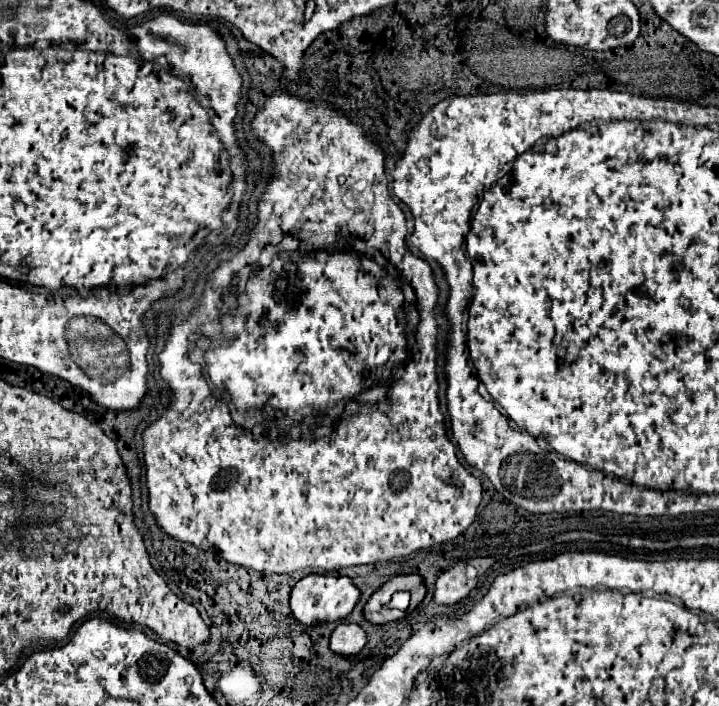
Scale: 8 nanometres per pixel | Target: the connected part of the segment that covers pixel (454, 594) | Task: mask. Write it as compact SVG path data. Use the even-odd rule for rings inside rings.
M476 557L465 561L458 561L453 568L449 568L447 572L443 572L437 578L437 584L435 584L435 602L437 604L457 604L459 600L467 598L471 594L471 590L477 586L480 578L474 565L476 565Z

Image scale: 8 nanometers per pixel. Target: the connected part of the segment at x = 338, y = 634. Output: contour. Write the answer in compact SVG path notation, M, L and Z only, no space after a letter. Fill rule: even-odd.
M339 624L331 634L331 650L341 656L359 654L367 644L367 632L359 624Z

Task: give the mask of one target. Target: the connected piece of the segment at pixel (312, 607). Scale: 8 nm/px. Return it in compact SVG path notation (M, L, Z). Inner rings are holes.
M309 574L295 584L291 592L291 610L293 610L293 616L305 626L337 622L337 620L347 618L353 612L355 604L359 602L359 596L361 596L359 588L347 576Z

